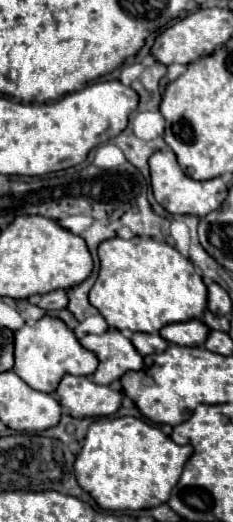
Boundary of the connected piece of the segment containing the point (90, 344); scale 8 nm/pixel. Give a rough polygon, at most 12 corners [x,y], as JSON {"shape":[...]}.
{"shape":[[119,330],[79,342],[99,360],[91,374],[111,384],[141,370],[143,356]]}

